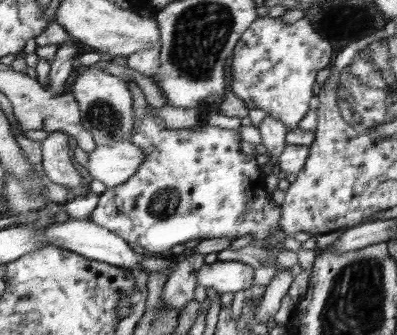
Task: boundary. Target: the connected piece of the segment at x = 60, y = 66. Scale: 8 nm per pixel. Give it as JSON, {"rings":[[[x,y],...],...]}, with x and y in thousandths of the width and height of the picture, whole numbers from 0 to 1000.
{"rings":[[[181,110],[149,131],[136,179],[128,185],[126,248],[118,260],[111,260],[118,272],[144,284],[171,275],[166,254],[171,251],[171,233],[191,203],[202,203],[194,167],[214,146],[214,137]]]}

